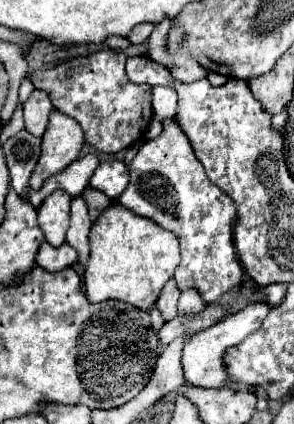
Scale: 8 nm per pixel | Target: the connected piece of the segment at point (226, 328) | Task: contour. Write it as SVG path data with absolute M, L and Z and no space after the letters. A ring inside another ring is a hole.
M262 302L248 304L240 312L228 316L228 320L220 320L220 324L214 324L212 328L206 328L204 332L198 332L196 336L186 338L182 348L182 370L184 370L184 382L198 386L198 388L222 388L228 384L228 372L224 364L224 354L228 348L238 346L250 332L254 332L264 316L268 314L268 306Z

